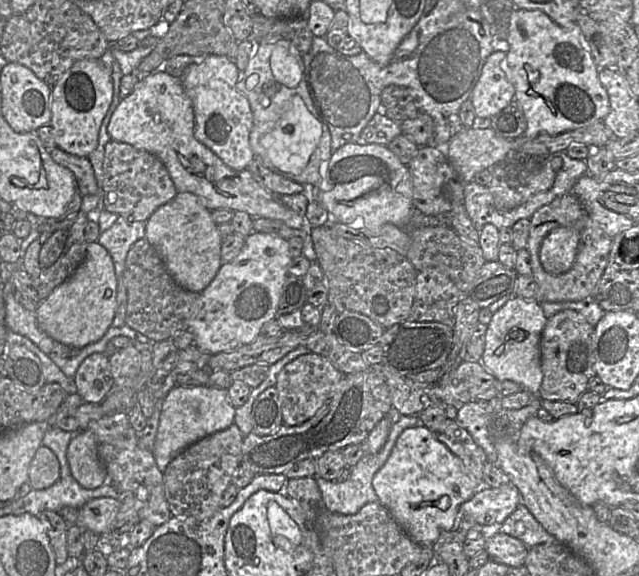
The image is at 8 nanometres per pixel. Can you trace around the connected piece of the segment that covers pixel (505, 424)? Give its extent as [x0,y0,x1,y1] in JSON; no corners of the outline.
[456,398,541,465]

